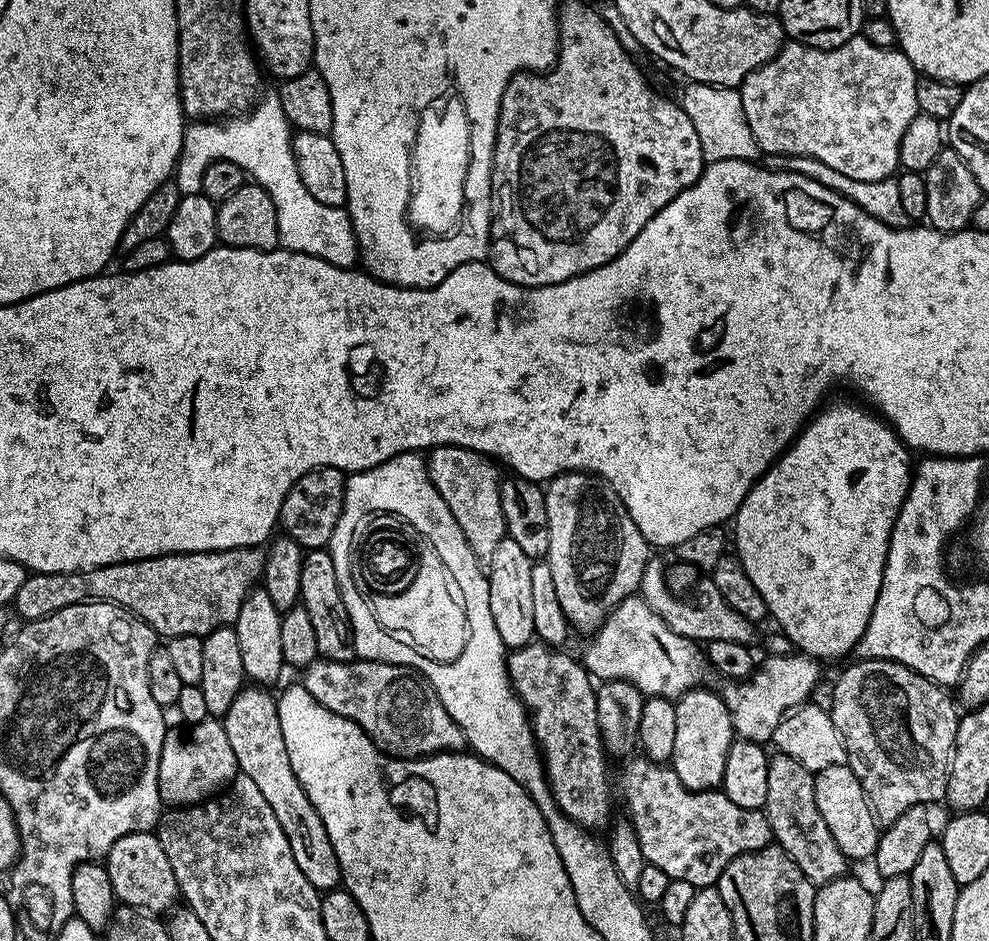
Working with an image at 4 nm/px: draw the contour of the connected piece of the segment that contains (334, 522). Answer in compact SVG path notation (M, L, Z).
M315 468L310 470L310 474L302 474L302 478L298 478L298 482L294 482L294 486L290 486L290 490L282 502L279 527L282 529L283 535L294 538L294 542L298 542L300 547L305 550L327 548L330 538L334 534L334 526L338 526L338 518L342 514L345 483L345 472L337 468Z

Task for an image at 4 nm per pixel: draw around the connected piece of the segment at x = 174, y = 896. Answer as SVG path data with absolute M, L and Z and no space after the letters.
M155 831L131 832L118 838L106 854L106 867L110 886L114 886L114 894L121 905L149 914L164 914L177 903L180 887L174 878L174 870L170 870L170 858L166 858L166 850L162 850L162 842Z

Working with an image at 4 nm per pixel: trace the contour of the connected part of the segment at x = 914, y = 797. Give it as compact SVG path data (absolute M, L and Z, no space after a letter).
M857 659L855 663L856 664L850 665L849 668L837 678L836 685L832 688L830 711L832 713L834 726L838 726L838 734L842 734L844 745L848 751L847 765L854 770L858 782L862 782L862 790L870 802L872 813L876 816L877 824L887 826L894 822L894 818L898 818L898 814L906 814L906 810L910 810L910 806L918 806L919 804L932 806L935 800L943 801L945 799L948 790L948 766L952 763L952 748L956 745L956 735L958 734L961 713L959 711L956 712L956 708L958 709L957 701L953 699L953 697L952 701L951 698L944 693L947 691L945 691L941 685L922 678L914 670L910 670L898 662Z

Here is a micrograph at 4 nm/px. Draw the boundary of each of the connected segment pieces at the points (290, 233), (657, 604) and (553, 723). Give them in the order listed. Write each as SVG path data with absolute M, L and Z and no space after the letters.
M261 95L247 114L236 114L223 122L192 122L184 129L180 158L174 169L174 183L183 195L200 191L202 174L210 162L234 162L250 177L251 183L260 184L270 194L278 214L279 247L289 252L310 254L331 264L352 266L357 263L358 249L352 219L344 208L322 206L302 186L298 166L294 162L292 138L294 129L282 110L279 95Z
M656 558L649 559L646 570L642 574L642 582L638 589L639 595L643 596L644 601L674 630L674 634L682 634L687 640L697 642L707 642L717 640L718 642L738 642L739 644L751 645L752 639L756 636L757 625L751 620L742 618L722 594L718 594L718 586L710 578L704 578L704 581L696 588L696 593L689 600L679 600L672 593L672 588L668 585L668 576L664 573L664 564Z
M533 642L526 646L522 646L521 648L513 648L506 656L508 680L512 684L513 693L519 696L520 701L523 702L530 717L532 730L544 762L544 775L548 778L548 789L552 791L554 802L571 818L571 820L574 821L574 823L581 824L584 828L589 830L597 830L596 828L604 827L604 829L607 829L610 824L610 819L608 820L608 763L610 763L610 760L605 753L604 743L600 737L600 731L598 730L598 714L596 713L596 694L594 691L594 684L590 679L588 669L584 667L583 663L581 663L577 657L575 660L574 657L567 656L566 653L567 651L558 648L549 648L547 644L539 642Z

